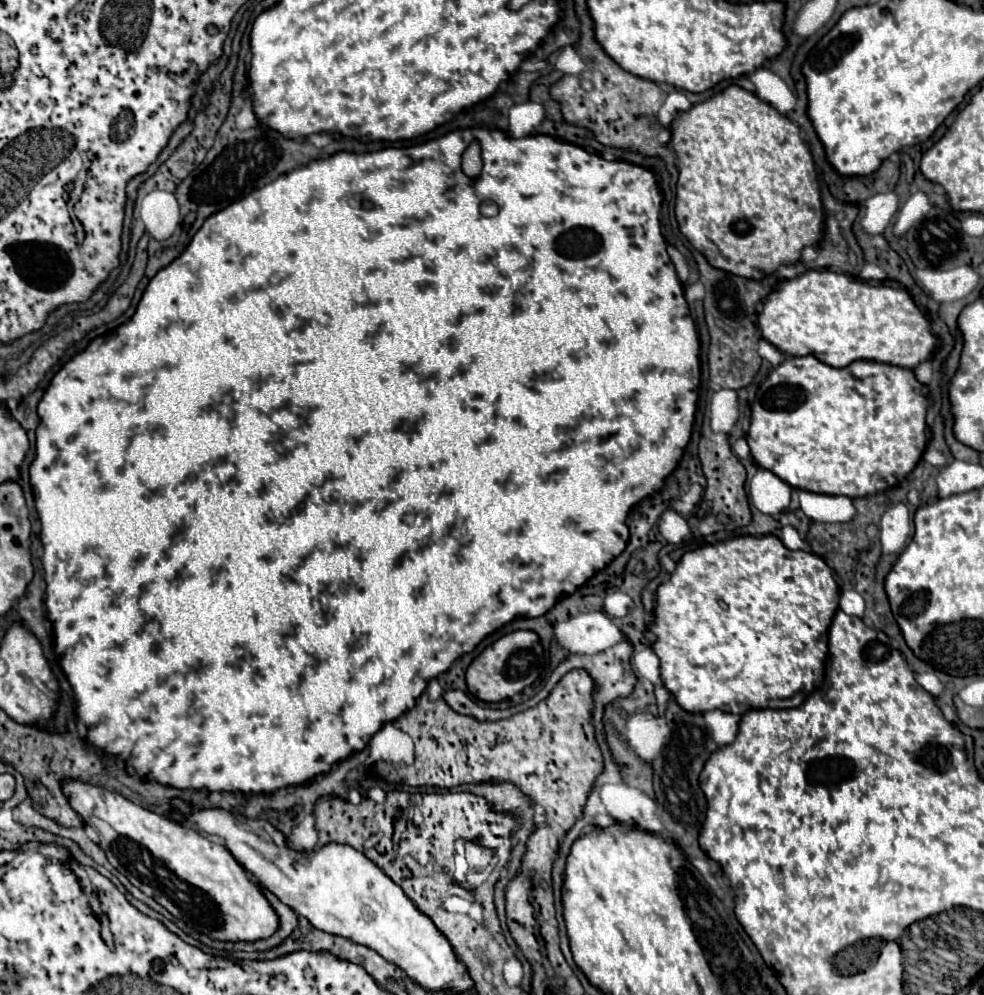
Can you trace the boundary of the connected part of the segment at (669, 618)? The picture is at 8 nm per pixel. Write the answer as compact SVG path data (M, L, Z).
M765 535L765 537L735 537L715 545L707 545L695 551L689 551L681 557L675 571L671 573L669 581L661 583L657 589L657 607L653 611L653 623L649 631L655 635L653 651L661 661L661 681L665 689L673 695L677 705L687 713L705 713L705 711L725 711L731 715L743 715L751 709L791 709L801 705L803 695L817 689L823 679L825 671L825 657L827 657L827 631L831 619L839 607L839 585L833 579L833 571L823 559L817 559L809 551L791 551L787 549L779 537Z

